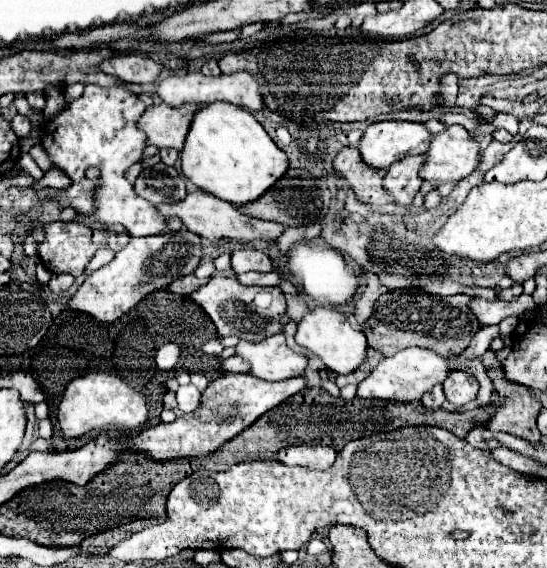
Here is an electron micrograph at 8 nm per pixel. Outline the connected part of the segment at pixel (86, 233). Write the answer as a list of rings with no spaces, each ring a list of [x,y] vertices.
[[[67,222],[65,230],[53,230],[49,226],[47,236],[37,246],[37,250],[39,250],[39,258],[41,258],[43,266],[49,272],[53,272],[53,274],[71,274],[71,276],[77,278],[77,276],[83,274],[87,262],[93,258],[93,254],[99,248],[111,248],[111,244],[113,244],[113,250],[117,250],[127,242],[129,242],[129,234],[113,234],[111,236],[111,232],[105,232],[105,230],[93,230],[93,228],[87,228],[85,224],[79,224],[79,222]]]

